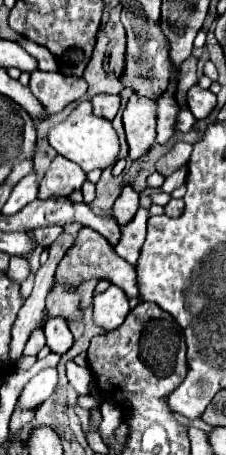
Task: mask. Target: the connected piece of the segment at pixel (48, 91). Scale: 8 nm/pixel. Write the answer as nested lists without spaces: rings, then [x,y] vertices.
[[[31,72],[29,88],[45,106],[47,114],[61,112],[67,104],[79,100],[87,92],[87,82],[77,76],[63,76],[59,72]]]

